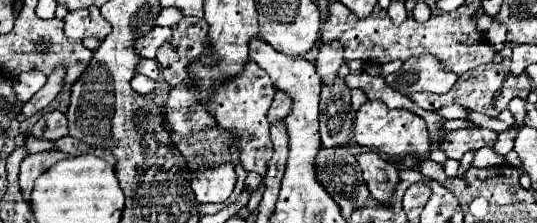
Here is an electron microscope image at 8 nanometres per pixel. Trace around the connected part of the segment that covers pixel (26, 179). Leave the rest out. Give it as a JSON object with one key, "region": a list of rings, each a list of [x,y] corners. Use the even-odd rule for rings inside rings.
{"region":[[[51,150],[51,152],[41,152],[41,154],[29,154],[23,162],[21,162],[21,172],[19,172],[19,184],[21,184],[21,192],[23,198],[29,200],[31,198],[31,190],[33,190],[33,182],[37,180],[37,176],[41,176],[45,170],[49,170],[55,162],[67,158],[69,154],[61,154],[59,150]]]}

